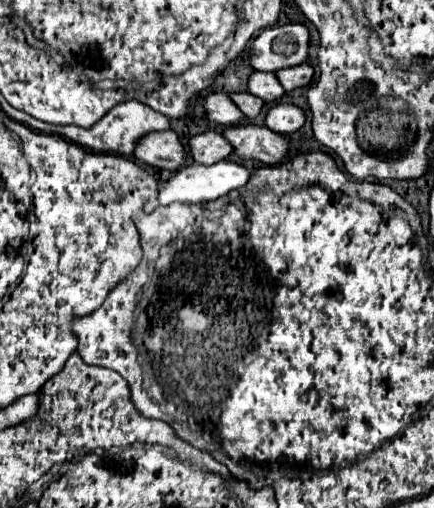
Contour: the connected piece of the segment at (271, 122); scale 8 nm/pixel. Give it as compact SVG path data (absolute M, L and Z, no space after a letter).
M278 103L266 115L266 127L276 133L294 133L306 123L306 113L292 103Z

